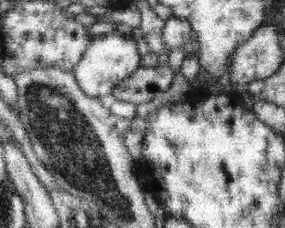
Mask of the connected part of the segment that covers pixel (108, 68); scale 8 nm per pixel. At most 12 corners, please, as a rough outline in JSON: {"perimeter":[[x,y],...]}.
{"perimeter":[[131,36],[95,37],[72,71],[81,91],[100,99],[136,72]]}

